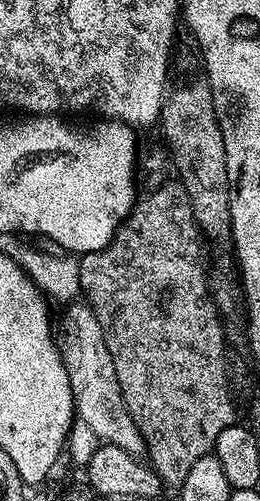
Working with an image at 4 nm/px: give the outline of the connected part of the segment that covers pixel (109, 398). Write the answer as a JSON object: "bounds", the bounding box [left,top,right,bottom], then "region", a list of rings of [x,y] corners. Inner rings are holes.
{"bounds":[60,303,146,457],"region":[[[71,303],[67,307],[71,308],[62,320],[62,332],[60,328],[62,359],[66,361],[77,419],[86,422],[99,441],[120,446],[133,456],[145,457],[146,443],[136,422],[132,422],[132,414],[128,414],[128,406],[124,402],[124,394],[116,378],[116,366],[112,362],[112,354],[106,345],[98,316],[89,303],[78,303]]]}

